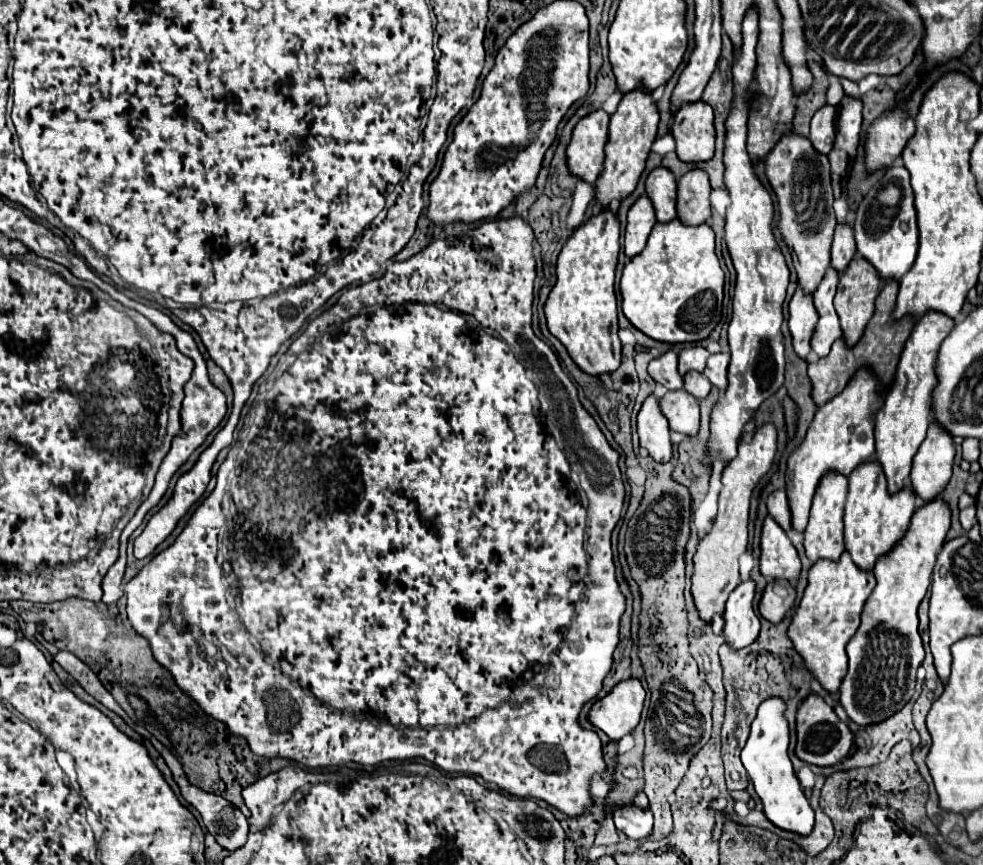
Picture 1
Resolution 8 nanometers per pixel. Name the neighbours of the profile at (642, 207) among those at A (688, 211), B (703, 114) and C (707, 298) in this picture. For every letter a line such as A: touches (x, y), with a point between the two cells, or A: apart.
A: apart
B: apart
C: touches (646, 242)

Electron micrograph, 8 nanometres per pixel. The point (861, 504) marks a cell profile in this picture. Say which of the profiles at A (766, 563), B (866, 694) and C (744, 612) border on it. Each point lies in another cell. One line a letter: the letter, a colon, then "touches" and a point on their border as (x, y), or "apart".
A: apart
B: touches (899, 538)
C: apart

